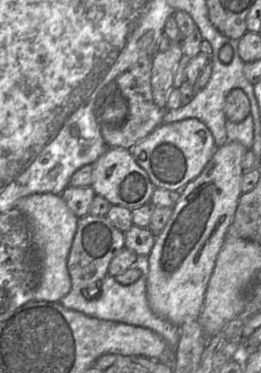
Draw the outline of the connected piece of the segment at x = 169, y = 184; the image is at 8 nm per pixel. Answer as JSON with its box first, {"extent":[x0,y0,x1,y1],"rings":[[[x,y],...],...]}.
{"extent":[130,118,217,191],"rings":[[[196,118],[161,124],[130,150],[137,164],[146,171],[156,188],[181,191],[196,178],[217,147],[208,127]]]}

